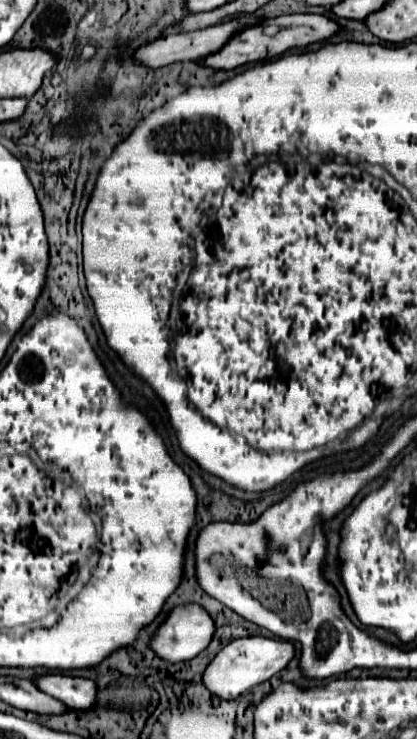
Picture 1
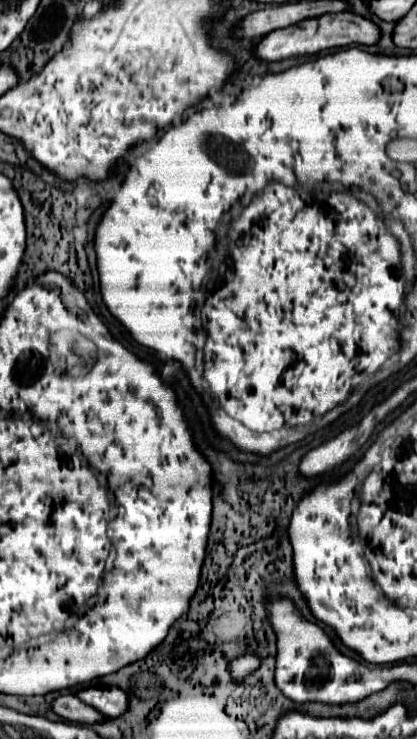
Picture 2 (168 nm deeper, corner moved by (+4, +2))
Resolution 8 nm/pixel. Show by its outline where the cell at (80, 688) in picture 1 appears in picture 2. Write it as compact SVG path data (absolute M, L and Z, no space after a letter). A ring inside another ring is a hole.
M101 685L101 687L89 687L77 693L81 701L87 705L97 707L107 717L121 717L129 709L129 697L125 691L113 685Z

